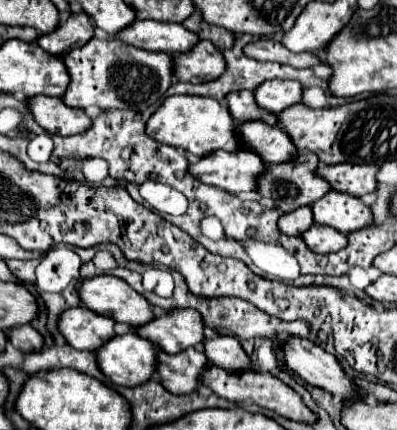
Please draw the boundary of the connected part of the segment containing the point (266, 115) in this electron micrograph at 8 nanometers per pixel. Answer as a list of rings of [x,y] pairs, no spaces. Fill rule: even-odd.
[[[242,90],[242,92],[232,92],[226,96],[228,100],[228,108],[230,114],[236,122],[250,122],[250,120],[262,120],[266,124],[276,126],[278,124],[278,116],[260,108],[254,100],[254,94],[250,90]]]

